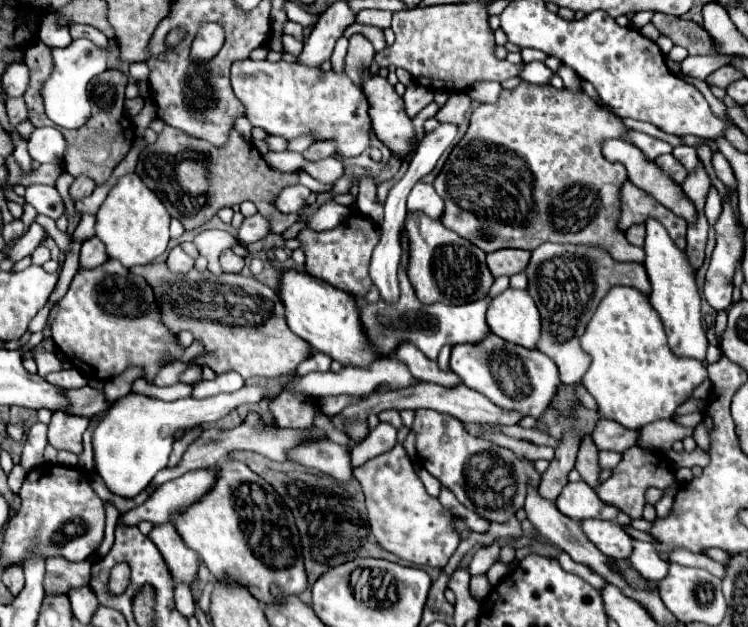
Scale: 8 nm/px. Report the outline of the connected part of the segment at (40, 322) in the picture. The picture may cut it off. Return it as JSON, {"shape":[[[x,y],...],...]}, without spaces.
{"shape":[[[47,301],[47,303],[44,305],[44,308],[40,310],[40,314],[30,322],[30,326],[28,326],[28,332],[30,334],[34,334],[34,332],[40,332],[42,328],[44,328],[44,322],[47,321],[48,315],[49,315],[49,305],[50,303]]]}

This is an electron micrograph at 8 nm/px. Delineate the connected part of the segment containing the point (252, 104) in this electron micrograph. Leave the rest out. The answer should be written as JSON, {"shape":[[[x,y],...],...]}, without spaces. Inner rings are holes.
{"shape":[[[240,60],[232,64],[232,88],[234,94],[244,104],[244,116],[252,122],[252,126],[262,128],[268,136],[280,136],[284,140],[312,136],[314,140],[332,140],[336,142],[336,156],[354,158],[360,156],[370,146],[370,118],[368,118],[368,102],[360,86],[356,86],[344,72],[322,72],[320,68],[308,68],[302,64],[290,62],[254,62]]]}

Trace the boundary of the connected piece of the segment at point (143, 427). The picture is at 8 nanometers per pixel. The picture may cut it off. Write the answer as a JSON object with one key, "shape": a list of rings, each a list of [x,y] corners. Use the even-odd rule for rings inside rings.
{"shape":[[[242,386],[230,394],[218,394],[212,398],[182,398],[174,402],[164,402],[156,398],[148,398],[144,394],[130,392],[128,396],[114,402],[108,410],[106,418],[96,426],[92,434],[96,474],[104,480],[106,488],[112,494],[122,498],[138,496],[150,480],[168,464],[168,456],[172,452],[172,444],[178,436],[176,432],[184,432],[192,426],[204,426],[208,422],[216,422],[224,418],[228,412],[238,408],[240,404],[256,404],[268,398],[268,390],[262,386]]]}

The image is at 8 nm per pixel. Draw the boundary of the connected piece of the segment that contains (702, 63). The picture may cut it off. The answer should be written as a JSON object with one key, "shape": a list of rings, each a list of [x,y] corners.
{"shape":[[[688,56],[682,62],[682,70],[694,78],[708,78],[712,72],[716,72],[722,66],[728,66],[732,62],[730,56]]]}

